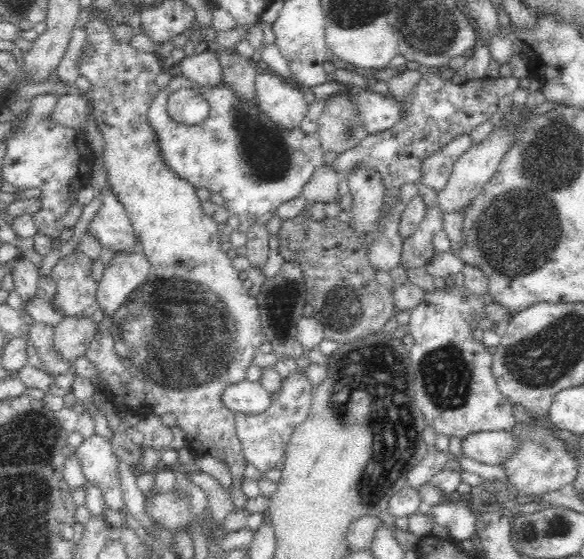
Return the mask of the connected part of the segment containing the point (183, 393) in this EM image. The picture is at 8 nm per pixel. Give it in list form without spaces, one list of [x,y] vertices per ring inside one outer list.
[[[102,17],[91,18],[85,21],[85,45],[91,45],[93,47],[92,51],[83,51],[80,53],[78,58],[78,71],[80,76],[84,77],[91,83],[91,93],[90,97],[93,103],[94,109],[94,122],[102,133],[104,144],[103,149],[103,166],[106,171],[106,177],[109,182],[109,187],[111,192],[117,196],[117,200],[123,204],[125,208],[125,213],[129,216],[130,222],[132,223],[132,228],[134,229],[135,235],[139,243],[144,248],[144,254],[147,260],[149,260],[149,266],[151,266],[150,273],[135,289],[130,293],[129,299],[125,300],[125,305],[121,305],[117,313],[115,313],[113,320],[113,329],[115,345],[114,351],[117,353],[119,358],[121,358],[124,366],[136,377],[139,381],[142,381],[144,385],[145,401],[147,401],[152,413],[161,416],[165,413],[171,413],[177,417],[178,427],[184,432],[186,437],[187,447],[189,447],[196,455],[204,456],[210,455],[215,459],[222,461],[230,469],[231,475],[233,476],[232,490],[230,491],[231,501],[234,503],[234,509],[243,509],[247,504],[247,497],[243,494],[241,490],[241,479],[243,479],[243,469],[245,469],[245,463],[248,461],[243,453],[243,448],[239,438],[237,438],[236,432],[236,419],[235,413],[230,411],[228,407],[221,404],[221,393],[224,393],[224,389],[237,381],[243,381],[245,379],[245,371],[249,367],[256,356],[259,353],[259,347],[265,340],[263,336],[263,331],[261,328],[260,312],[258,309],[258,302],[253,291],[249,291],[243,287],[241,279],[239,279],[239,272],[237,272],[232,266],[232,259],[227,256],[225,252],[219,248],[219,238],[217,238],[218,224],[213,220],[211,216],[208,216],[202,208],[202,201],[199,200],[197,196],[197,189],[192,186],[187,180],[179,177],[175,172],[172,171],[164,163],[160,153],[160,147],[158,147],[156,133],[153,132],[152,127],[150,127],[148,118],[148,109],[153,101],[154,97],[157,97],[159,88],[155,85],[156,77],[160,74],[159,72],[165,67],[163,57],[157,52],[148,53],[144,50],[139,50],[131,44],[130,41],[123,41],[122,39],[114,38],[114,26],[105,21]]]

